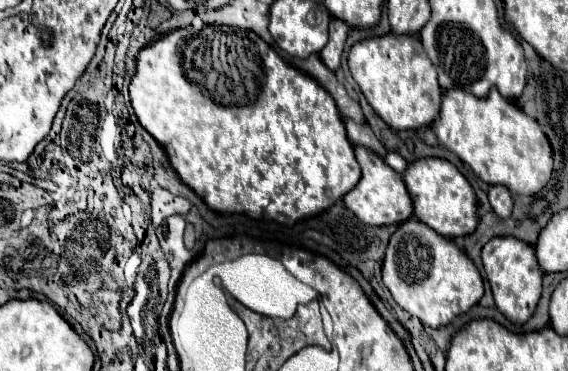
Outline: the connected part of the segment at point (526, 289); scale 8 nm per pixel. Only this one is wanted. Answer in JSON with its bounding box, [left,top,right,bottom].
[482,237,542,323]

